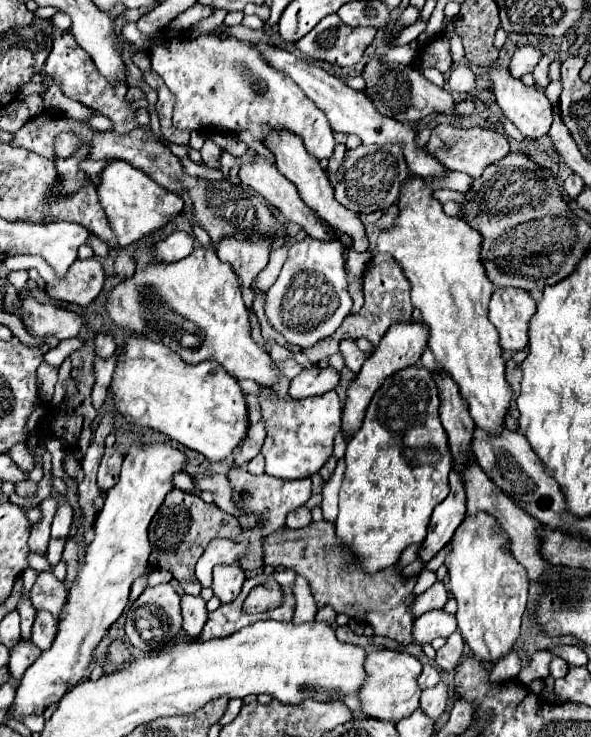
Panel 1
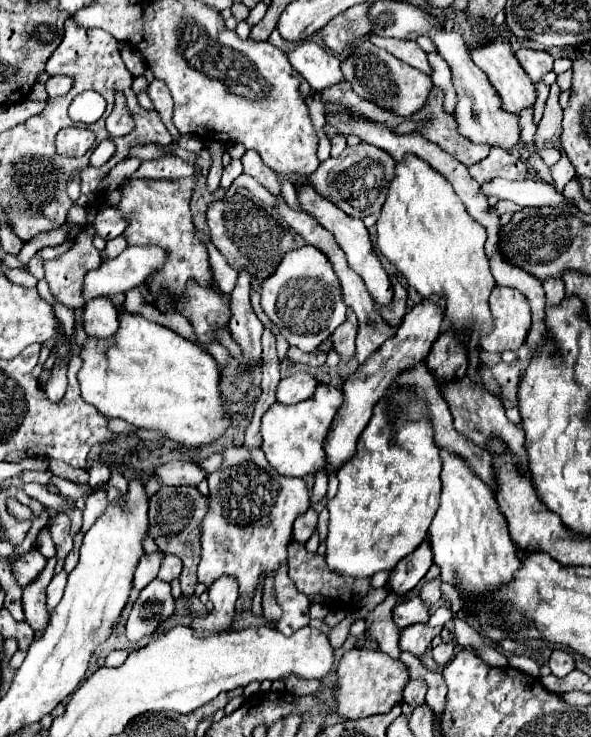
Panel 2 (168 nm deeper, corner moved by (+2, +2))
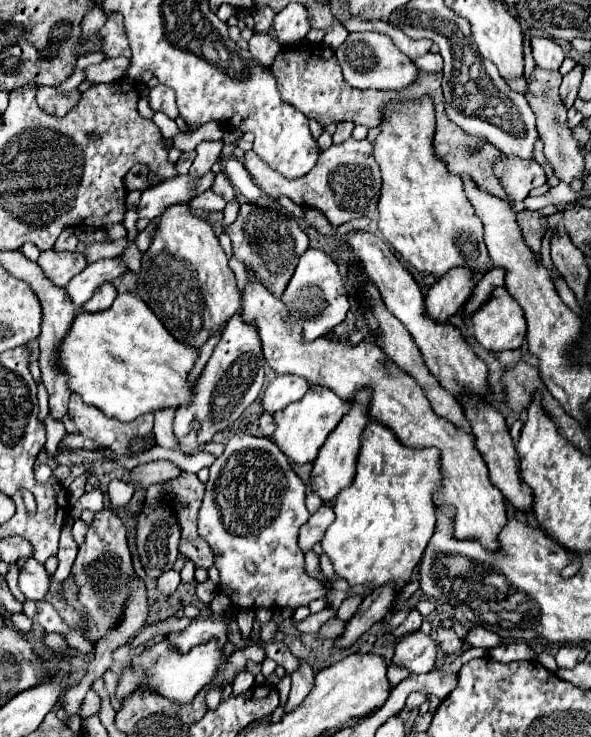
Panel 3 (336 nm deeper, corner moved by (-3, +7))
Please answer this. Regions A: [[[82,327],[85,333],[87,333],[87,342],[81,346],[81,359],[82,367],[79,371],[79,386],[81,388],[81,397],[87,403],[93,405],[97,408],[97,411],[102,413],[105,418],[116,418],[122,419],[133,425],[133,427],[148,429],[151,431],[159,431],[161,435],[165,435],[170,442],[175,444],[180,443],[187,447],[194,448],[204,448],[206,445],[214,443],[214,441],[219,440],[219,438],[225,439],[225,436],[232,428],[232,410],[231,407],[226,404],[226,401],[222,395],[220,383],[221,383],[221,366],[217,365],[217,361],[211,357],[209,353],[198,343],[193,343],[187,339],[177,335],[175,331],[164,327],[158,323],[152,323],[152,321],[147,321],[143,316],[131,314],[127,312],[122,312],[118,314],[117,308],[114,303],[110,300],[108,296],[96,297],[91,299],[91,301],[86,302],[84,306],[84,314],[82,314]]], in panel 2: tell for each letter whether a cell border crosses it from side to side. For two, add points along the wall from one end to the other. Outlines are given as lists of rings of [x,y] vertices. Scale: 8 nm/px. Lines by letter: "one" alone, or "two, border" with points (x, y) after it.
A: two, border (118, 314), (118, 327), (111, 336), (107, 339), (98, 339), (93, 336), (88, 337)

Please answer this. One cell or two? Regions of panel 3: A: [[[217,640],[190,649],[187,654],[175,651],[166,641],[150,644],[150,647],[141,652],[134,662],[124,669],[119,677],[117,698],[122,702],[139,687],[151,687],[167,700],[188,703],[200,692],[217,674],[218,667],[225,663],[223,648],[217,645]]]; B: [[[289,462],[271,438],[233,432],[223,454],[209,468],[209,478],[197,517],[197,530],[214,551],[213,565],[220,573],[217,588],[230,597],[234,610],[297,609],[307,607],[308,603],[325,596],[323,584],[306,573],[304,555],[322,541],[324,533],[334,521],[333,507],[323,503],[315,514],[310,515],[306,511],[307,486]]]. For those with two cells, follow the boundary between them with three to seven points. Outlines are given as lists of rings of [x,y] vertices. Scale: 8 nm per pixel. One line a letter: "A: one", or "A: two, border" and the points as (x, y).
A: one
B: two, border (311, 515), (298, 530), (297, 546), (304, 553)

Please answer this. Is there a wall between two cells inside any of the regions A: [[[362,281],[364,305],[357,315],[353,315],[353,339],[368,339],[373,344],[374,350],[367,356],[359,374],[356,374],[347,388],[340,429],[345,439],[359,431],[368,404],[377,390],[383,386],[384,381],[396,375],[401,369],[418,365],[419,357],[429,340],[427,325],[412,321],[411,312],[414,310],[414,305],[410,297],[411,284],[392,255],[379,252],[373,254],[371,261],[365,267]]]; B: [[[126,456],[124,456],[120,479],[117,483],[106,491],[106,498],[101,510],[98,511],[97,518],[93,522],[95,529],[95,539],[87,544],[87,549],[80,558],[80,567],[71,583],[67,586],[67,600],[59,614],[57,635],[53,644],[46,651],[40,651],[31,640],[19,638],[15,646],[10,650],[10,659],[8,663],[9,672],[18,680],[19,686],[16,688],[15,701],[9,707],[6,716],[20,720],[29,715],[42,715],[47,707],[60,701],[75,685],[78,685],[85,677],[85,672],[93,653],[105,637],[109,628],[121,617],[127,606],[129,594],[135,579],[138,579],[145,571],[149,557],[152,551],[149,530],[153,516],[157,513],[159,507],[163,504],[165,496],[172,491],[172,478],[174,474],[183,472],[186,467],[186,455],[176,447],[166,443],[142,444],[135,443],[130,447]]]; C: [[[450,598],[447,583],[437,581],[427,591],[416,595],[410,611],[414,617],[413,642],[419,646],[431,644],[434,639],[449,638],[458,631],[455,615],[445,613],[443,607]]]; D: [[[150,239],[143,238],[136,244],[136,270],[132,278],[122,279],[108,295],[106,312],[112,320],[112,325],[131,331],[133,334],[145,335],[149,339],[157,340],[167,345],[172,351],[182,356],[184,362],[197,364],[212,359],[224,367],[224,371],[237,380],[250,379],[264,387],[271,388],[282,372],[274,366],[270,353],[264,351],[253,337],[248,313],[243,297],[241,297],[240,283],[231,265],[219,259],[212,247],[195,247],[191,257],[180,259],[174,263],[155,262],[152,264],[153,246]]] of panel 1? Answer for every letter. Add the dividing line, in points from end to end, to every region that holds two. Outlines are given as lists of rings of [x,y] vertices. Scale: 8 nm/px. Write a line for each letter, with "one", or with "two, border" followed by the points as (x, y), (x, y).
A: two, border (411, 321), (396, 322), (374, 346)
B: two, border (41, 651), (24, 671), (20, 680)
C: two, border (442, 609), (428, 610), (414, 618)
D: one

